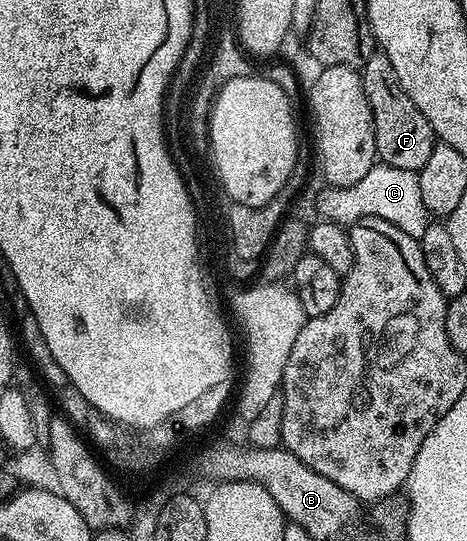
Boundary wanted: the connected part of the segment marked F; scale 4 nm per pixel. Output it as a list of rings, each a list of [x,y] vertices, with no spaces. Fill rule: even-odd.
[[[372,51],[359,73],[374,118],[374,138],[379,163],[398,166],[398,170],[419,172],[422,166],[426,166],[426,162],[430,162],[430,154],[438,143],[435,130],[430,122],[426,122],[422,110],[418,110],[418,106],[414,106],[414,102],[410,102],[408,95],[400,89],[394,66],[390,66],[390,58],[386,58],[384,52]]]

